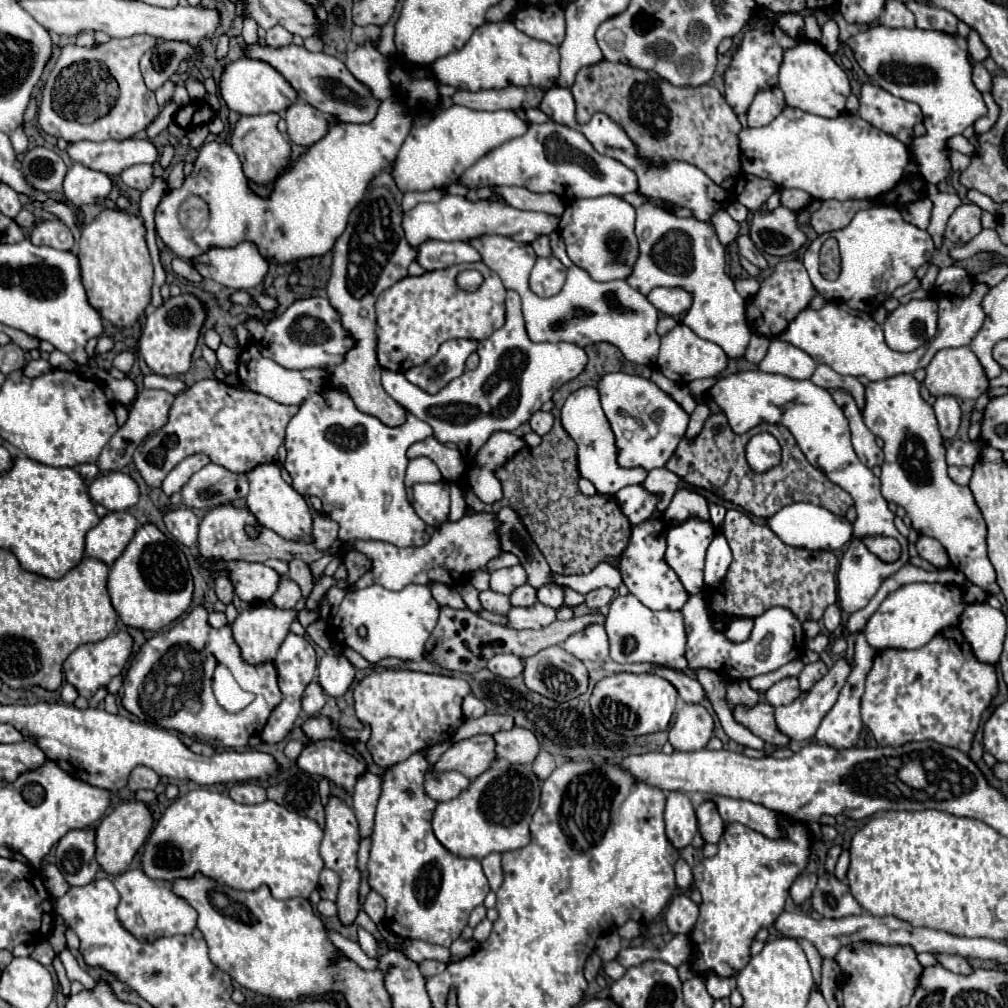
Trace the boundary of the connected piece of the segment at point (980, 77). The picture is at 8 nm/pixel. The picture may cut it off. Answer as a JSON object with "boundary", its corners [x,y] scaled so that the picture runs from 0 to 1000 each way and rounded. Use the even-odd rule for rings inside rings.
{"boundary":[[[964,61],[964,64],[966,64],[966,72],[964,72],[964,78],[966,78],[966,84],[976,92],[982,92],[984,90],[984,74],[978,70],[978,66],[976,64],[972,64],[972,63],[968,63],[968,61]]]}

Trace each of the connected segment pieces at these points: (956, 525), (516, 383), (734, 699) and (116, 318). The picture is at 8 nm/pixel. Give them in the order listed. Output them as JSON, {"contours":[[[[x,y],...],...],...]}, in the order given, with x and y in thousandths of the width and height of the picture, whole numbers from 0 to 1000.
{"contours":[[[[887,372],[875,378],[865,378],[859,384],[857,420],[877,436],[875,459],[875,491],[879,497],[893,501],[913,531],[931,535],[946,564],[954,566],[966,580],[982,590],[992,590],[988,566],[978,547],[978,519],[958,481],[946,479],[938,465],[938,443],[931,426],[925,402],[913,394],[913,380],[907,372]]],[[[504,289],[502,293],[502,320],[474,340],[474,350],[476,362],[470,368],[460,368],[431,392],[409,382],[401,370],[379,368],[381,388],[405,410],[427,420],[437,439],[452,439],[462,455],[468,455],[490,428],[510,428],[522,420],[583,358],[579,346],[569,340],[528,340],[520,326],[516,293],[512,289]]],[[[724,676],[722,678],[722,695],[724,699],[730,699],[730,697],[752,697],[754,695],[754,688],[744,684],[744,680],[740,676]]],[[[103,207],[91,221],[83,223],[77,239],[79,275],[87,301],[113,324],[131,324],[149,301],[153,269],[143,233],[145,227],[139,215],[117,207]]]]}

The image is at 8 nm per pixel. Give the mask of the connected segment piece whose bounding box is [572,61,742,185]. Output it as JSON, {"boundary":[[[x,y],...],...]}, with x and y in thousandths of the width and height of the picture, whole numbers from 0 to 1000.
{"boundary":[[[595,61],[585,66],[577,66],[571,72],[567,84],[567,94],[571,100],[571,120],[585,120],[589,112],[601,112],[611,120],[621,134],[629,140],[633,154],[643,158],[649,166],[659,166],[665,160],[681,160],[694,170],[698,170],[708,182],[716,182],[720,176],[730,176],[734,172],[734,144],[732,132],[736,128],[730,112],[714,94],[712,88],[704,84],[694,86],[669,86],[649,70],[637,70],[617,63]]]}

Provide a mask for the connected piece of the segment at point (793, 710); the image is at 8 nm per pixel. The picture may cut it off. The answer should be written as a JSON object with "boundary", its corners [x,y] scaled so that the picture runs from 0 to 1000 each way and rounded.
{"boundary":[[[833,654],[819,670],[817,674],[813,674],[804,686],[798,686],[790,695],[786,695],[784,699],[776,699],[770,701],[770,721],[774,723],[774,727],[778,727],[784,735],[802,735],[808,731],[815,711],[825,703],[825,699],[829,697],[829,689],[833,688],[833,682],[837,682],[839,672],[843,670],[843,658],[839,654]]]}

